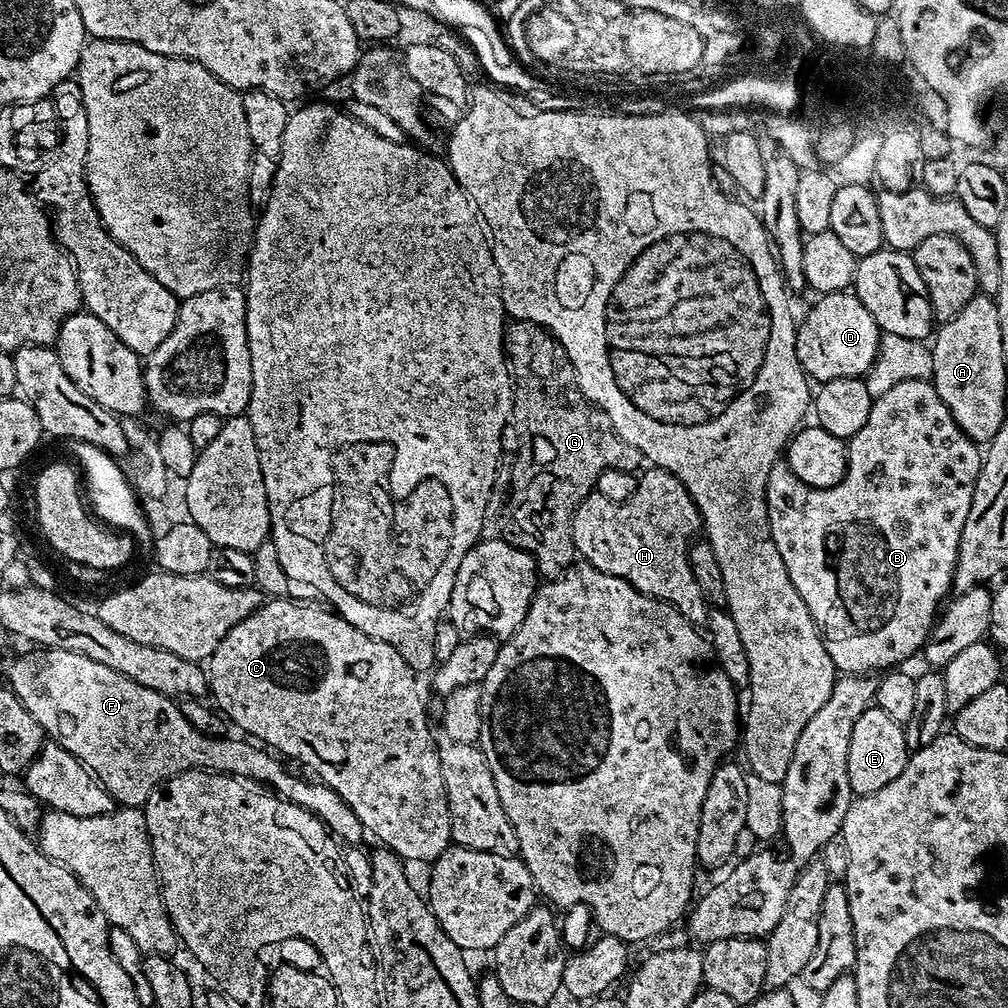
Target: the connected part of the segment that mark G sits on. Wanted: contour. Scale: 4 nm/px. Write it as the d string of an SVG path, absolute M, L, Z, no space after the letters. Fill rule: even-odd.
M512 320L504 329L504 350L512 373L511 423L514 428L516 424L516 432L520 435L520 449L516 452L516 465L511 465L510 468L512 483L508 503L498 517L499 535L507 544L529 552L539 571L545 577L552 578L577 559L572 533L574 516L582 502L593 495L602 473L609 472L611 468L635 469L635 464L641 463L642 457L636 449L622 442L606 414L582 394L574 366L564 347L552 337L552 333L535 324Z

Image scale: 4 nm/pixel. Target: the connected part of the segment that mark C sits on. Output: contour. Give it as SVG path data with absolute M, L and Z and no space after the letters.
M272 598L261 603L245 620L238 622L238 626L229 630L222 642L218 642L218 650L214 650L214 654L206 661L208 692L216 699L215 707L235 727L237 724L242 731L249 732L244 734L249 737L257 736L252 738L261 745L275 750L289 761L297 760L298 763L305 764L310 771L317 772L320 775L317 776L319 783L334 789L342 798L342 802L346 802L346 806L350 806L350 810L358 814L364 829L371 835L373 832L380 839L377 841L391 852L395 852L401 860L434 862L452 844L452 815L448 809L448 795L442 778L441 749L436 748L436 740L428 729L428 712L424 709L424 696L420 693L419 682L416 681L419 680L417 672L406 662L406 658L402 658L402 654L398 654L398 650L394 650L394 646L362 634L362 630L350 626L350 622L336 615L335 611L327 607L311 608L308 604L295 604L294 601L292 598Z

